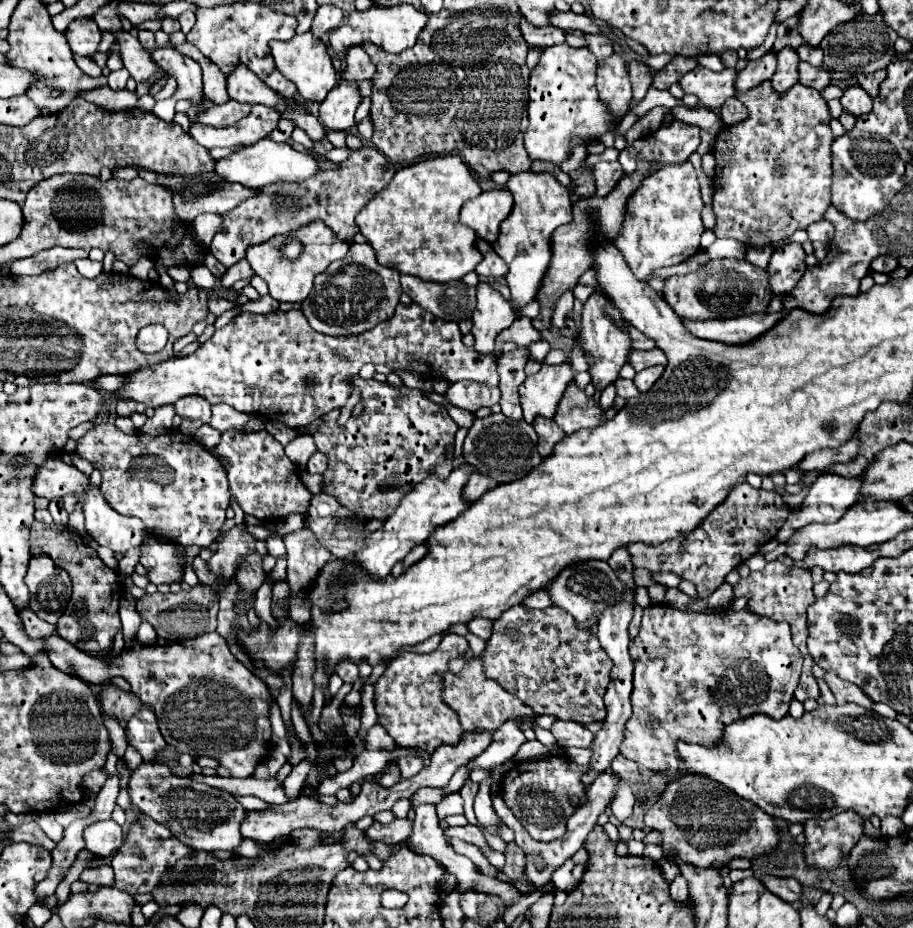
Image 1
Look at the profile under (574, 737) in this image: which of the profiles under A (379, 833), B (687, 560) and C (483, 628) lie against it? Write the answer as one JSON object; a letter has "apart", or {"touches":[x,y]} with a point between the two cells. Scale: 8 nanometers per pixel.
{"A":"apart","B":"apart","C":"apart"}

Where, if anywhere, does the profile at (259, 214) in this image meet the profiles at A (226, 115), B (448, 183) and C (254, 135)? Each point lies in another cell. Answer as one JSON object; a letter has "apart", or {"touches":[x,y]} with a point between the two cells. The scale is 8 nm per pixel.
{"A":"apart","B":{"touches":[372,197]},"C":"apart"}

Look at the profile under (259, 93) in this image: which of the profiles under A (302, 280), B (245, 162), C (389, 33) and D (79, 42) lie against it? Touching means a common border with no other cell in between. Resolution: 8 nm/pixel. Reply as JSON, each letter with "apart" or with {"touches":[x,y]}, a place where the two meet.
{"A":"apart","B":"apart","C":"apart","D":"apart"}

